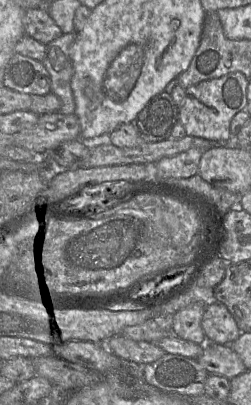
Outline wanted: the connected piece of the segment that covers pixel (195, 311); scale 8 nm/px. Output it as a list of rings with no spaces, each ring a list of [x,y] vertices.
[[[194,303],[174,314],[172,333],[183,340],[205,345],[206,336],[201,326],[206,303]]]

